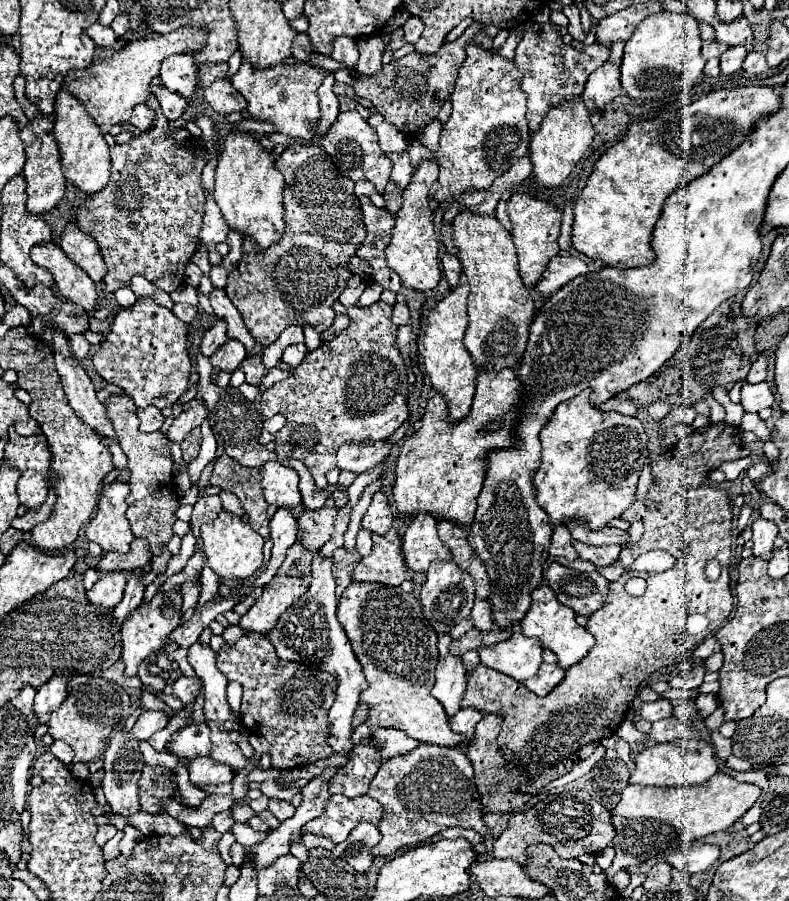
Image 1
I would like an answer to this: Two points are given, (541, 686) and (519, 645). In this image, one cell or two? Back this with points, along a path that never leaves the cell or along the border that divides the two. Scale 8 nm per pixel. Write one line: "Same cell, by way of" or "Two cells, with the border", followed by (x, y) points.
Two cells, with the border (524, 683), (525, 680), (533, 679), (533, 676), (537, 675), (537, 672), (539, 671), (541, 664), (543, 664), (544, 649)

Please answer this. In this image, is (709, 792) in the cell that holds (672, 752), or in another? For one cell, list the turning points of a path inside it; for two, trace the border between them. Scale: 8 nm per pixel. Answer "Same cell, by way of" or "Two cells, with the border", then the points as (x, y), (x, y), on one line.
Two cells, with the border (630, 783), (665, 788), (700, 786), (701, 784), (707, 782), (709, 778), (712, 778), (718, 771), (720, 771)

